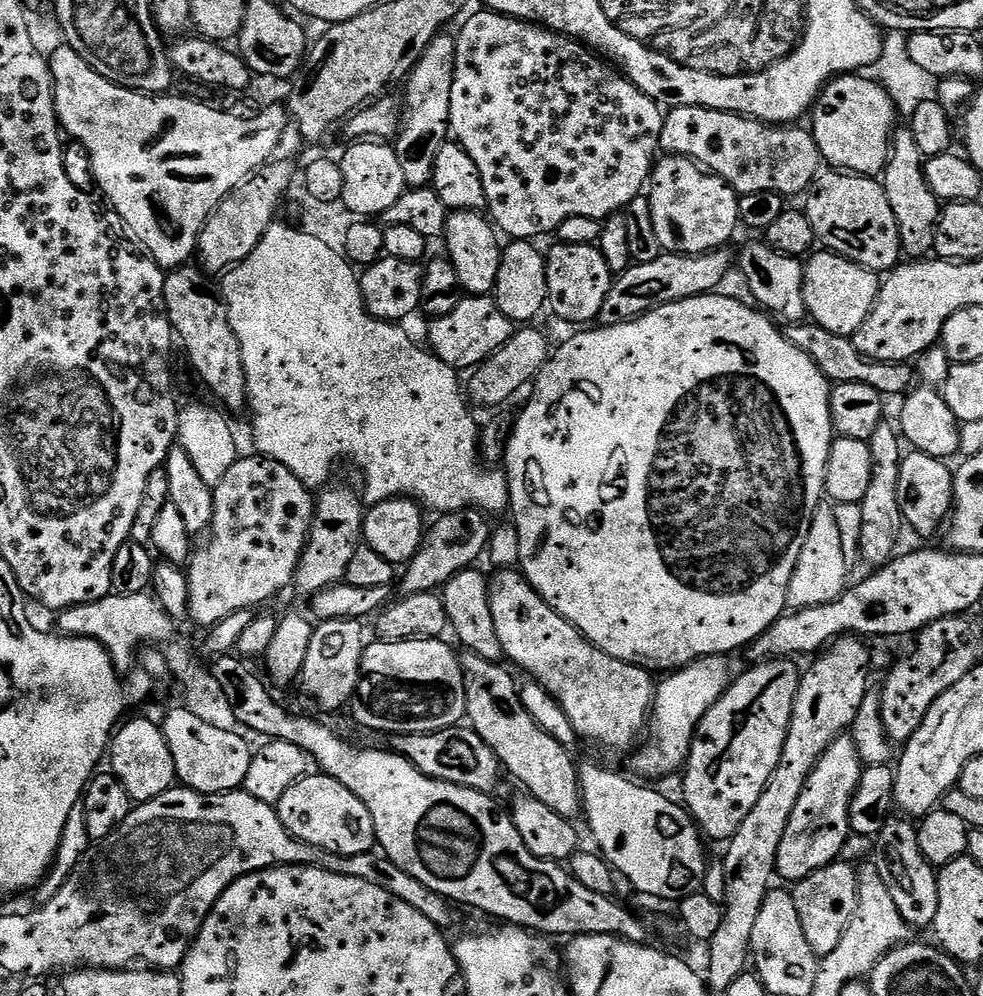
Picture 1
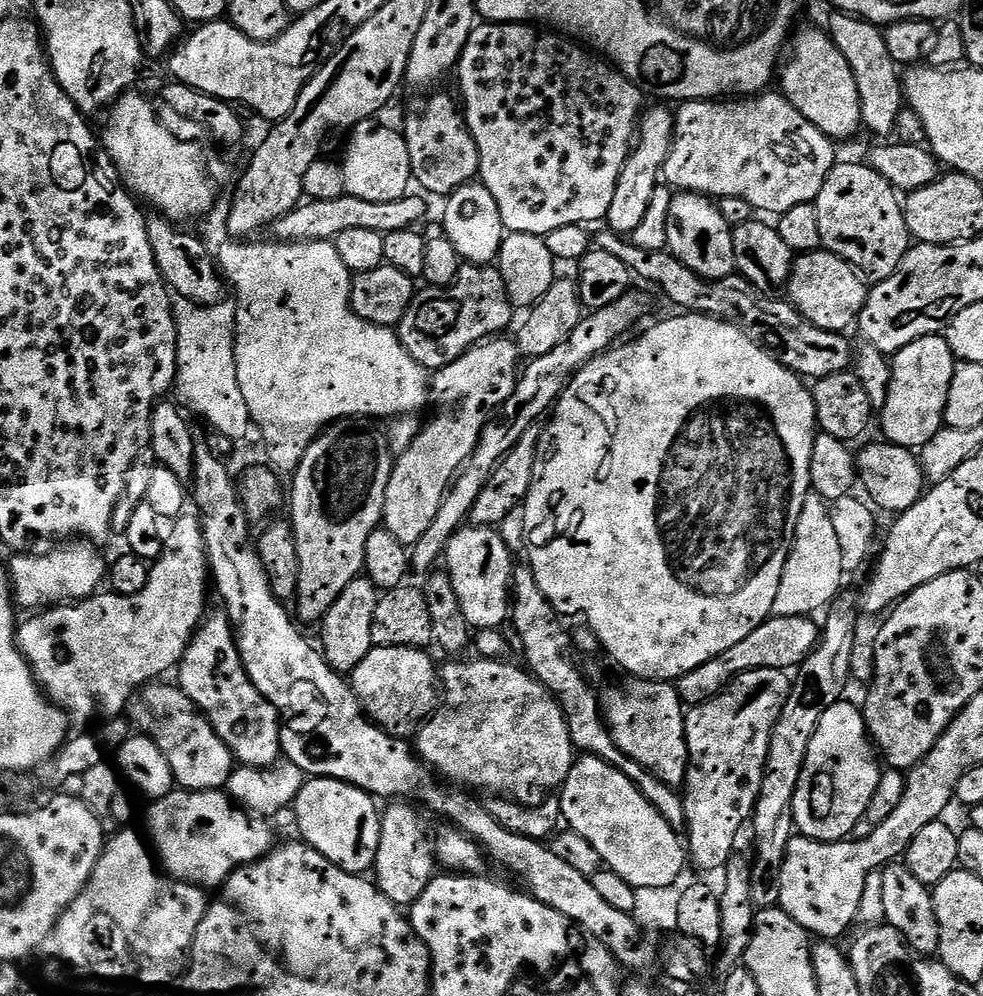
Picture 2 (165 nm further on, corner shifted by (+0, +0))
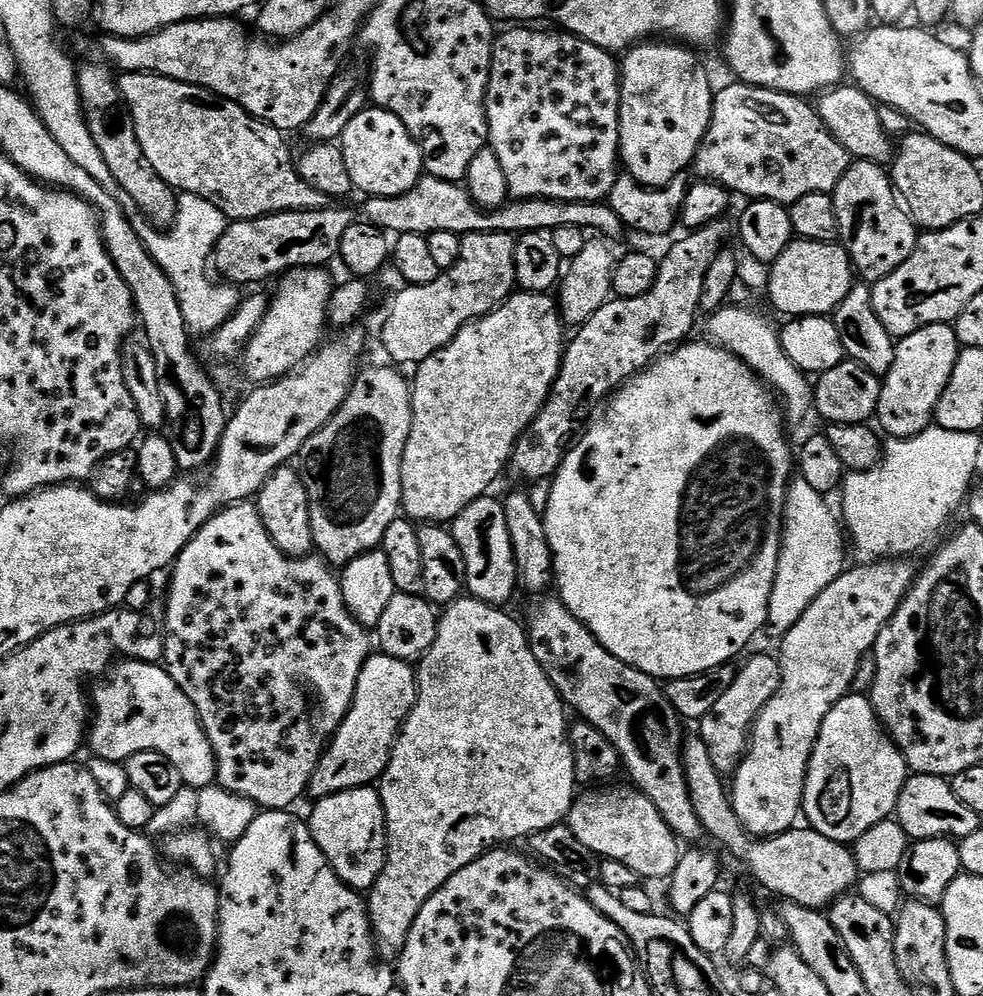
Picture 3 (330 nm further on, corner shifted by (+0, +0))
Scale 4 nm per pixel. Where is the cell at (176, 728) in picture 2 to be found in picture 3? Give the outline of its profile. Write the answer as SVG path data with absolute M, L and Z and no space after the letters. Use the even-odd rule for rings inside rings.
M121 659L99 681L100 684L93 692L90 692L90 704L94 711L90 716L90 731L86 736L87 747L92 747L91 755L102 759L110 759L126 762L134 754L139 752L157 752L170 762L174 762L178 774L182 774L185 785L197 790L216 784L216 755L210 746L210 742L204 733L204 727L200 724L198 714L182 694L182 690L170 678L167 668L160 664L147 664L141 660Z

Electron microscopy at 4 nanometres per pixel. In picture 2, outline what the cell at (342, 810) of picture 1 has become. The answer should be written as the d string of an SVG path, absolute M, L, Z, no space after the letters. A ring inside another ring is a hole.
M309 779L301 788L294 803L299 839L334 866L347 872L368 874L373 871L380 841L381 809L368 792L341 780Z

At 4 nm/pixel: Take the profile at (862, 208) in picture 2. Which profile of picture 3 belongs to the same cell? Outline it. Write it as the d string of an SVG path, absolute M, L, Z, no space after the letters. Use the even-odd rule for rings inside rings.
M856 162L853 165L853 168L845 167L841 171L840 181L830 194L832 209L836 212L835 235L838 240L840 236L839 243L842 245L842 251L848 257L855 275L861 281L875 282L886 278L894 270L898 270L898 266L902 266L902 262L906 262L906 258L910 258L910 254L916 249L918 229L902 211L898 197L892 190L891 181L881 165L867 162Z

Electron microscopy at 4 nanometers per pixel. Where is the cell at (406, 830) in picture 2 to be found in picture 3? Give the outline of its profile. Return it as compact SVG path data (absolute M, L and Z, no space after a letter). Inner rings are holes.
M457 598L443 609L436 625L434 646L421 658L416 668L416 701L404 721L396 745L392 747L392 757L386 766L383 776L378 781L380 801L384 807L384 831L388 833L388 842L384 853L384 869L378 874L372 888L367 889L368 921L372 924L372 935L376 938L379 955L385 961L392 962L406 946L406 938L410 938L410 926L414 926L414 918L426 906L428 899L444 885L450 877L458 874L470 862L474 862L485 852L504 846L507 840L520 840L534 836L550 826L561 823L572 809L572 801L578 795L576 779L576 754L572 750L570 739L570 722L564 718L566 705L556 692L556 687L546 678L542 666L528 645L525 629L504 610L481 600Z

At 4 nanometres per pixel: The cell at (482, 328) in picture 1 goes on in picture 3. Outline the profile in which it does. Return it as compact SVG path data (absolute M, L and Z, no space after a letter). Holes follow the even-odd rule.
M470 232L460 236L458 262L450 269L441 271L434 282L421 288L401 287L401 292L392 300L388 308L388 317L384 320L384 329L380 340L384 343L384 352L391 363L412 364L418 366L438 350L442 350L472 320L481 320L488 312L500 307L508 299L514 288L512 255L516 249L517 237L510 232Z

